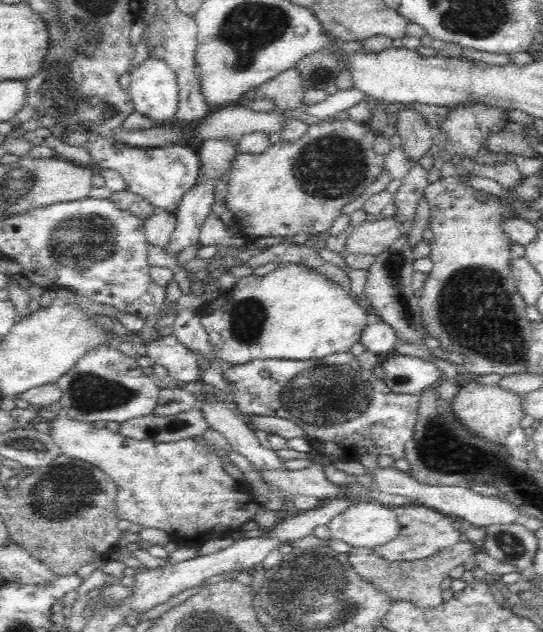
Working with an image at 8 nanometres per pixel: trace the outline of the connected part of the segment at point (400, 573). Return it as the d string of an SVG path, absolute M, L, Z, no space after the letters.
M458 542L454 546L441 550L428 558L413 561L389 561L377 554L370 548L352 548L347 553L350 565L357 570L359 575L373 579L374 585L385 590L390 600L402 599L412 601L422 607L437 607L442 604L442 591L439 585L442 580L449 576L457 566L470 563L474 554L480 549L480 544L472 542Z

